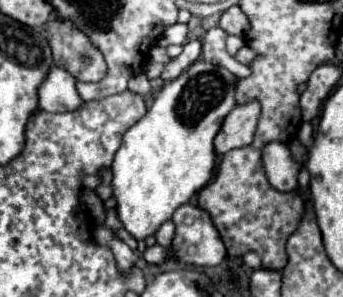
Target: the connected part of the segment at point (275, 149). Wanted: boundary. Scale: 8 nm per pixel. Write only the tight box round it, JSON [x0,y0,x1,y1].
[262,142,300,192]

